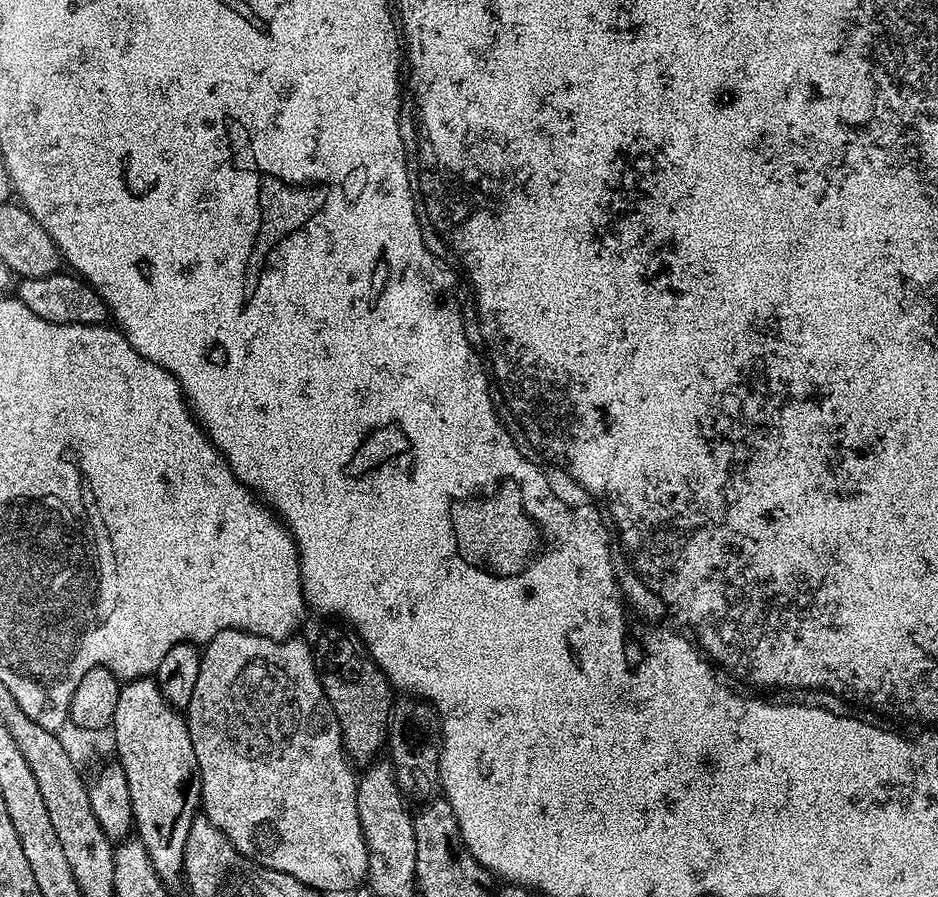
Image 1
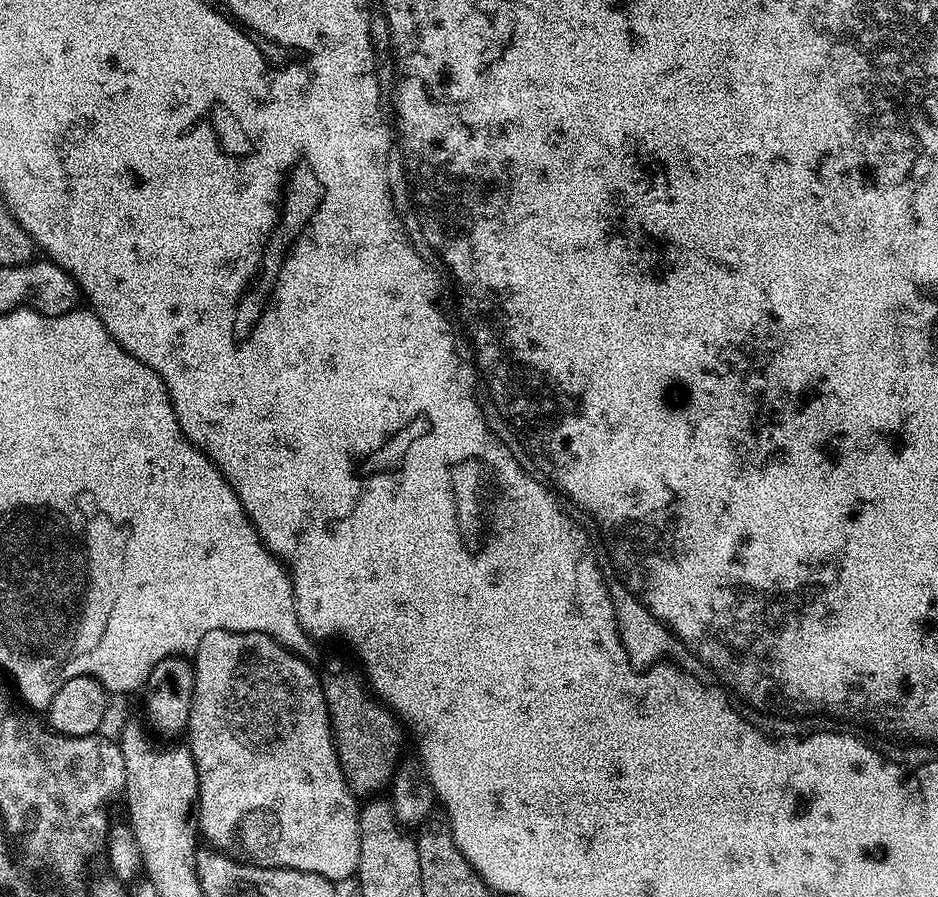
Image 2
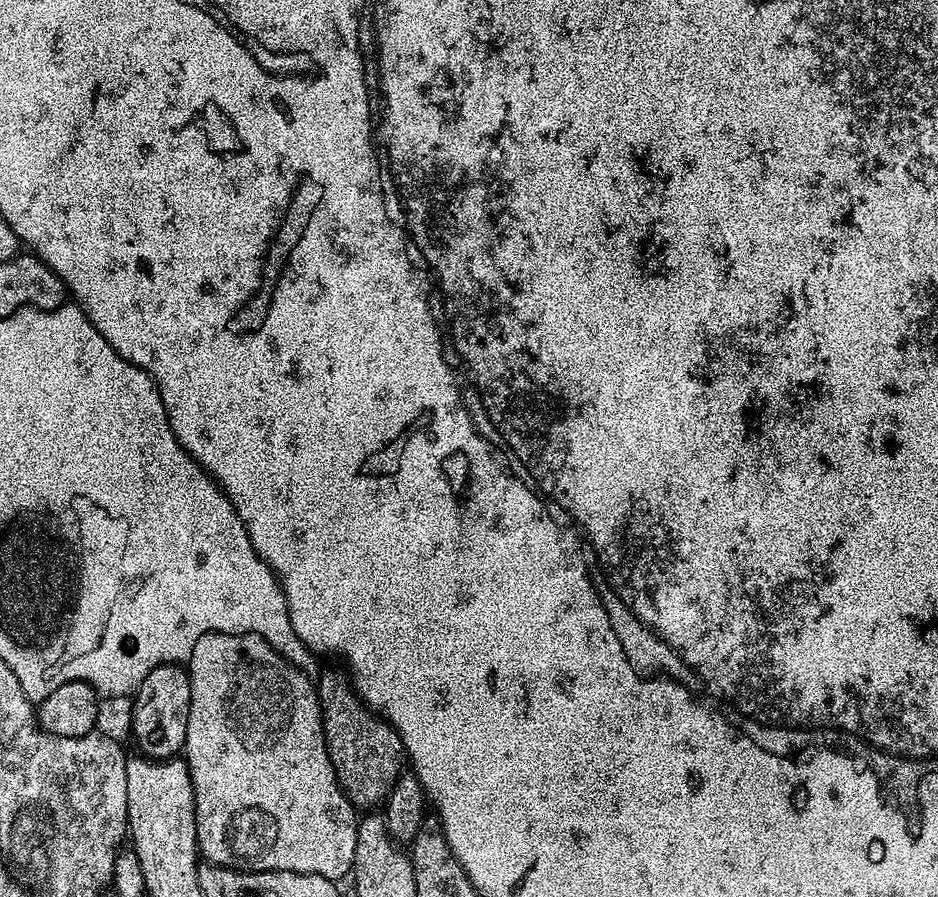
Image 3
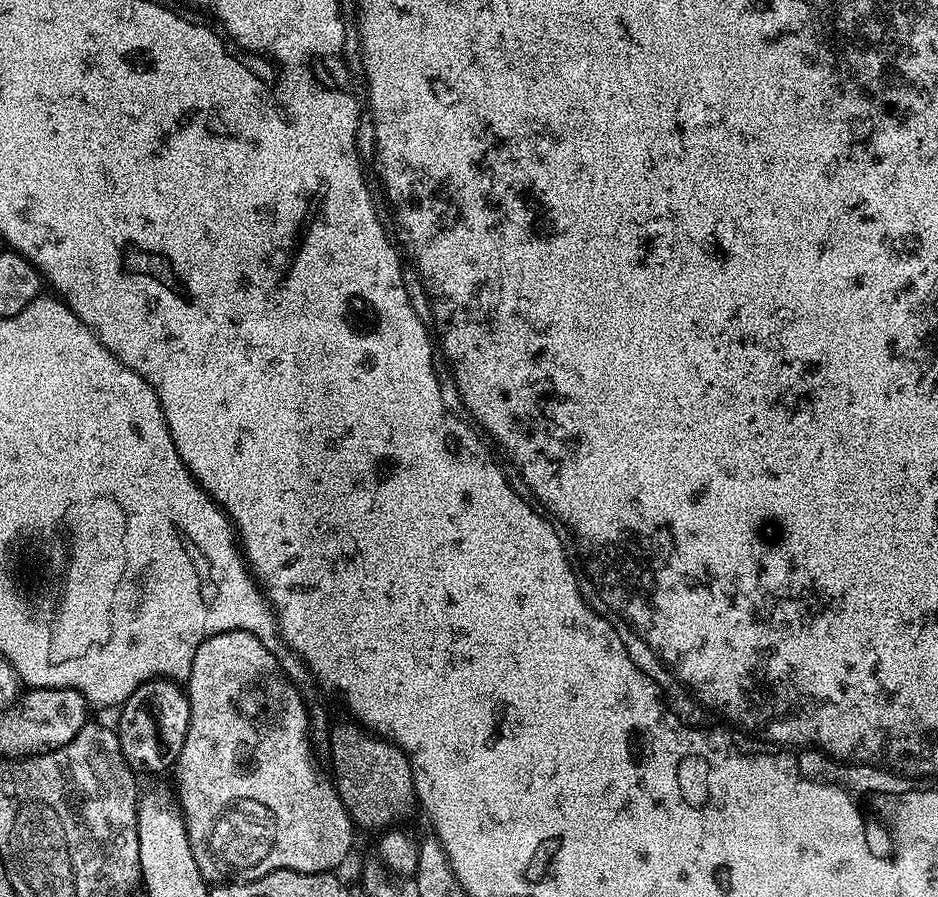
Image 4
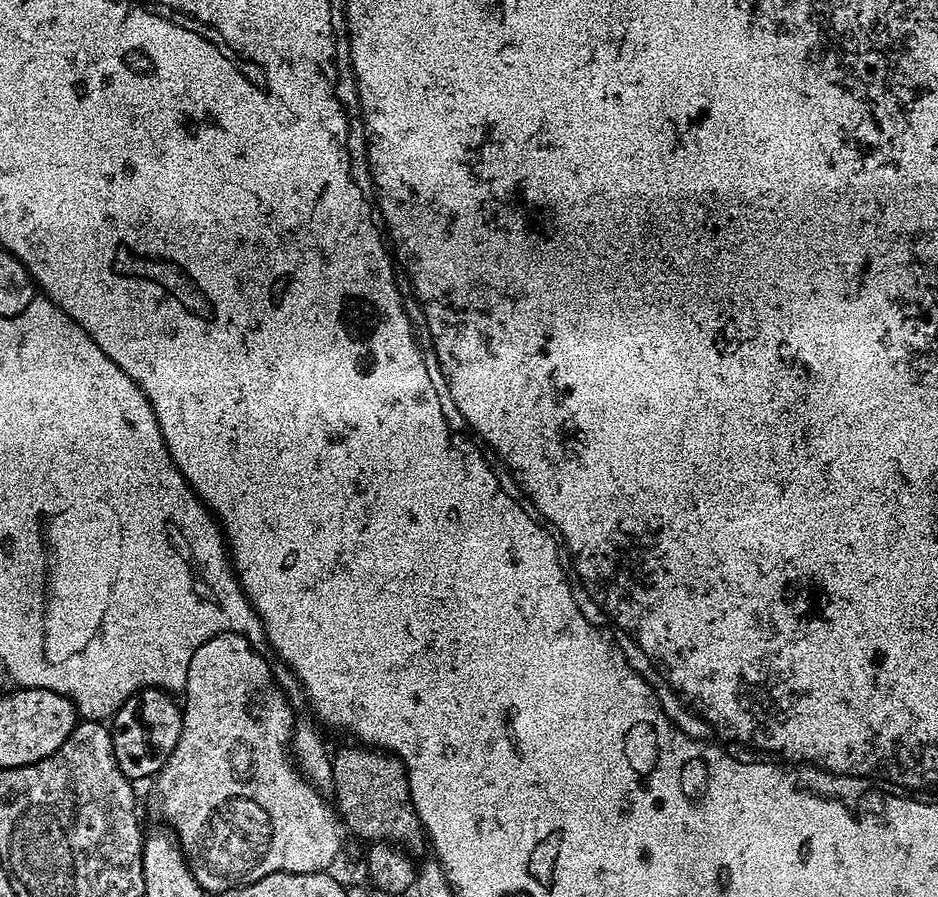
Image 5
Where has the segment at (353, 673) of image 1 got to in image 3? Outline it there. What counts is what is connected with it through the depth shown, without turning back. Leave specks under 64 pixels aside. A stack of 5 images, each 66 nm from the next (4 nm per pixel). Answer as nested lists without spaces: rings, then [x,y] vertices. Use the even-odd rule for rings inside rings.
[[[343,671],[340,672],[324,672],[318,679],[326,750],[330,754],[340,789],[353,808],[376,810],[387,801],[396,779],[405,767],[404,744],[399,734],[361,700],[352,687],[351,679]]]

